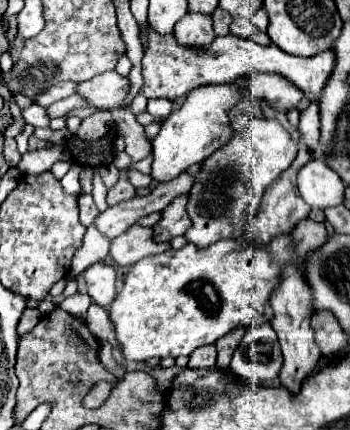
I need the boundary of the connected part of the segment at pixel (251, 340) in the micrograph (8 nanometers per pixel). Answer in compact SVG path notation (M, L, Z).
M270 324L246 330L242 344L236 348L230 368L254 384L262 384L278 376L282 368L282 352L276 332Z

